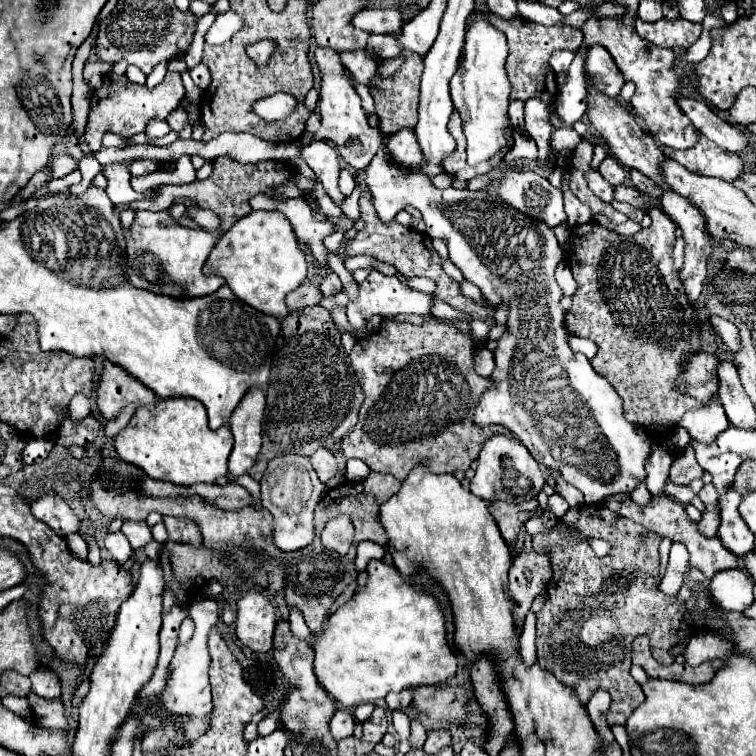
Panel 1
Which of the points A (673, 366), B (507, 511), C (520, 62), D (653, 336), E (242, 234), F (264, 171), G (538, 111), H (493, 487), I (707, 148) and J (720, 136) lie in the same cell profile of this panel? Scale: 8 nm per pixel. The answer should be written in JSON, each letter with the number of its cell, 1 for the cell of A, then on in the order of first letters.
{"A":1,"B":2,"C":3,"D":1,"E":4,"F":5,"G":6,"H":7,"I":8,"J":9}

